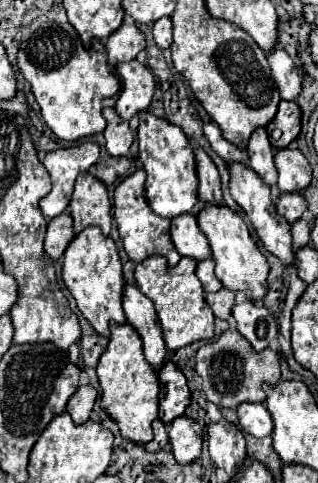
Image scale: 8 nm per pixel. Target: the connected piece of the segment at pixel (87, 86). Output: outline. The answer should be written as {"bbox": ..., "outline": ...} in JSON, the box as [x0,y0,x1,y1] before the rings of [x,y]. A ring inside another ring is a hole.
{"bbox":[17,25,133,157],"outline":[[[47,25],[23,41],[17,55],[17,65],[25,79],[31,83],[33,95],[41,107],[45,123],[53,129],[59,139],[77,141],[81,137],[91,137],[97,133],[105,135],[105,147],[113,157],[125,157],[133,143],[133,133],[127,121],[117,117],[113,105],[119,97],[121,81],[115,73],[115,67],[107,63],[107,49],[101,41],[95,41],[93,47],[85,49],[77,31],[65,25]],[[103,109],[103,115],[101,115]],[[107,125],[107,129],[105,129]]]}

